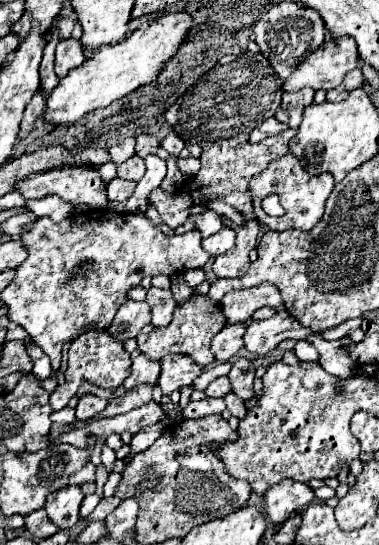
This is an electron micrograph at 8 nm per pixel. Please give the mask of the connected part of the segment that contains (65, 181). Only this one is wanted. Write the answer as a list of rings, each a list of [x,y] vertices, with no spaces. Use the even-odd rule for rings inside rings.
[[[62,168],[32,174],[20,180],[16,190],[24,196],[24,200],[58,194],[72,206],[86,204],[96,210],[104,210],[108,206],[106,184],[100,180],[96,168]]]

